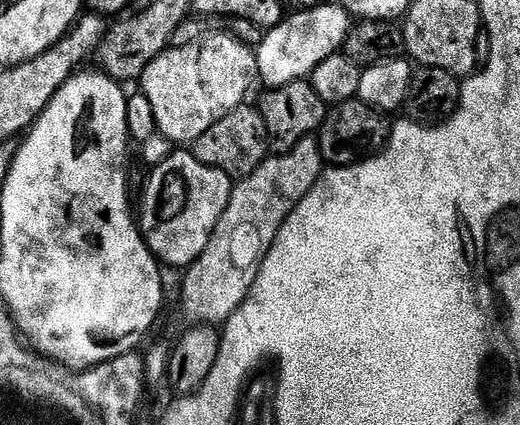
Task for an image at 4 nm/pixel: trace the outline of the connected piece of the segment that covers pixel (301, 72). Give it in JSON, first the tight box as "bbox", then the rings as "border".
{"bbox":[255,2,354,88],"border":[[[321,2],[316,8],[305,12],[293,11],[285,15],[278,26],[263,33],[264,41],[255,49],[256,71],[268,88],[281,88],[295,80],[311,77],[318,62],[337,55],[343,49],[348,30],[354,23],[344,8],[334,2]]]}

